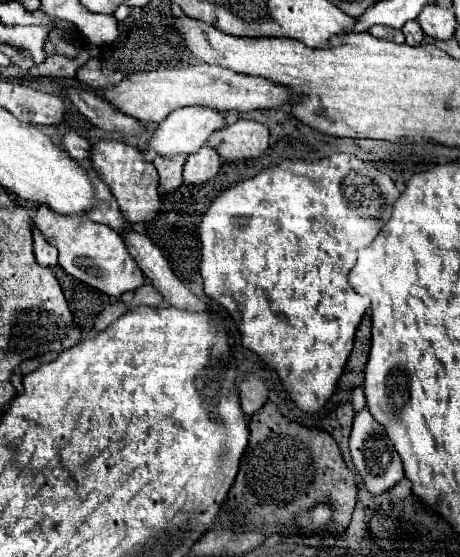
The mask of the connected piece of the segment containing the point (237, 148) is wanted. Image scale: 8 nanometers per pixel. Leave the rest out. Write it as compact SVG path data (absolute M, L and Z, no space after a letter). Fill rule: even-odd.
M239 119L219 133L213 133L209 145L227 163L239 163L243 159L255 159L269 147L269 129L257 121Z

